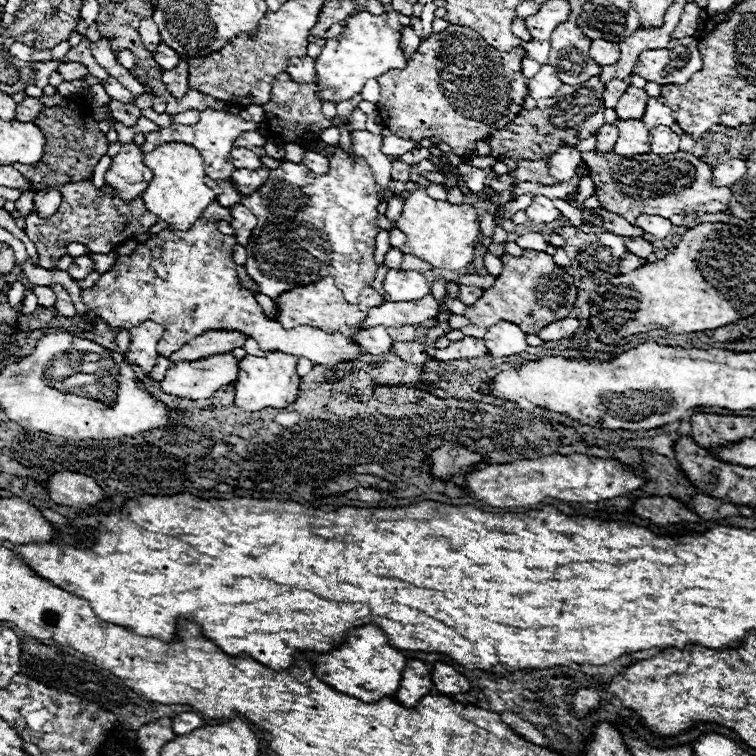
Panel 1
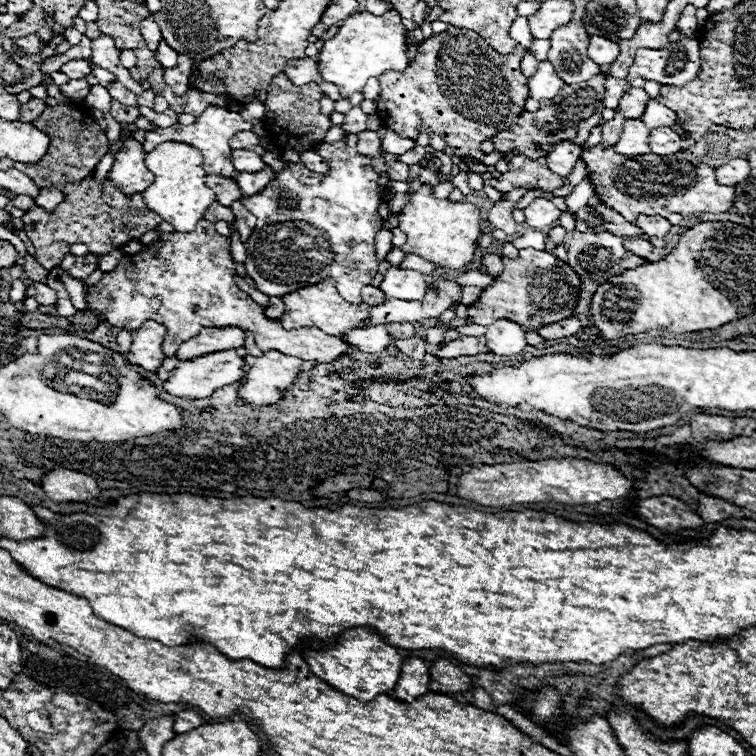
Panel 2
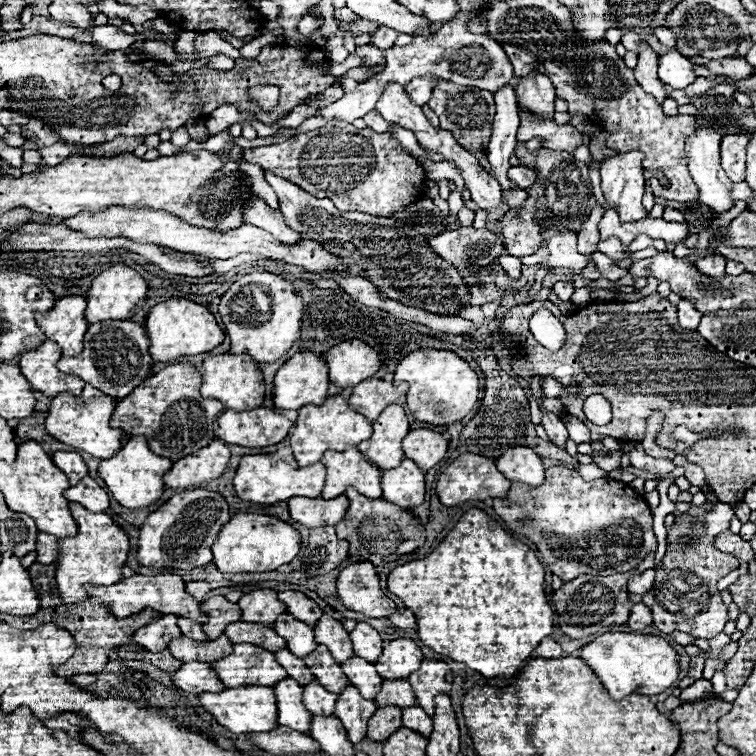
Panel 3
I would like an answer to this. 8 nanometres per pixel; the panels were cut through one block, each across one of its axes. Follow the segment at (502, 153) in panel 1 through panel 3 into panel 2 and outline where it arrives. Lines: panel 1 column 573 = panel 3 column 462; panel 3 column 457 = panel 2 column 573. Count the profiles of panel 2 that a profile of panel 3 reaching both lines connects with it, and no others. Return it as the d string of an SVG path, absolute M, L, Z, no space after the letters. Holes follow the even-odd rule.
M598 74L598 78L590 78L580 84L566 84L558 98L550 102L542 102L538 112L522 112L518 122L506 130L494 136L494 146L498 152L510 154L512 150L518 150L520 154L528 158L546 156L548 148L558 140L572 140L572 142L586 142L590 136L590 130L602 122L602 96L604 94L604 74Z

